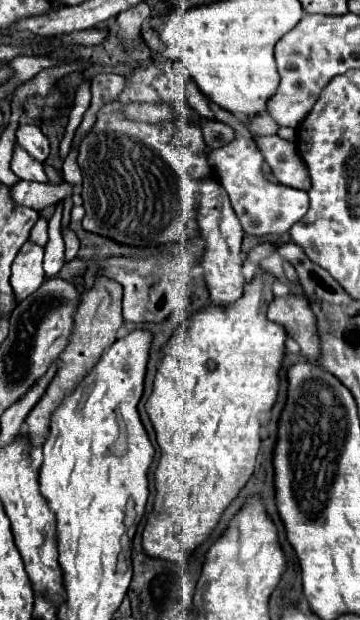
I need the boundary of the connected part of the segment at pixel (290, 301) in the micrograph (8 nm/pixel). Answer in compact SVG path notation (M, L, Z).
M289 293L285 297L275 297L269 303L267 319L283 325L287 335L299 343L301 353L309 361L317 361L317 357L319 357L317 325L315 325L311 307L303 295Z

